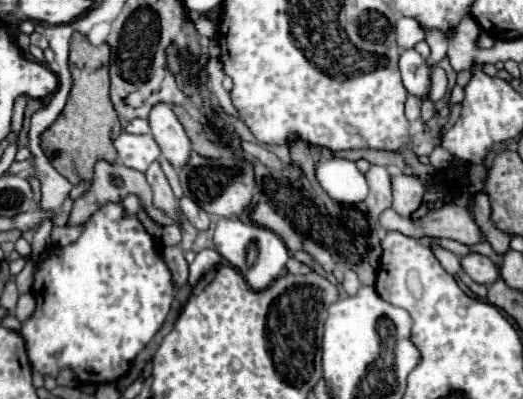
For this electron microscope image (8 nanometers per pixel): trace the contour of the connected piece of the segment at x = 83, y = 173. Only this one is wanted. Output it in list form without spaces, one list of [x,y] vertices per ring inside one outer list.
[[[82,33],[70,37],[70,73],[72,89],[66,107],[56,117],[56,121],[42,133],[42,151],[48,155],[50,163],[58,173],[62,173],[72,185],[80,181],[90,181],[94,173],[94,163],[98,159],[116,161],[116,149],[112,139],[112,125],[118,123],[118,115],[112,107],[110,89],[110,45],[92,45]]]

